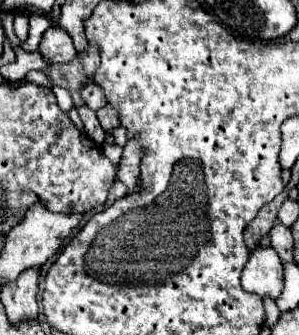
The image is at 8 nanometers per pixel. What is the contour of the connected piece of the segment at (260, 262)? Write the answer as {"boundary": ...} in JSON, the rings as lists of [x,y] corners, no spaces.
{"boundary":[[[256,247],[242,271],[242,289],[258,297],[276,299],[282,293],[282,259],[268,247]]]}

